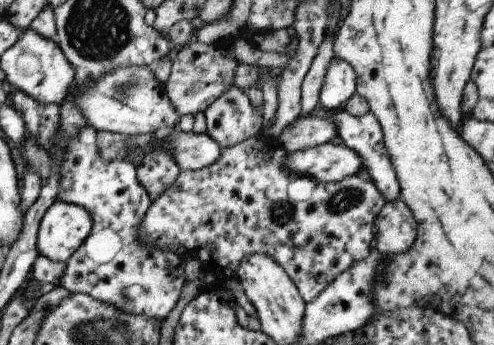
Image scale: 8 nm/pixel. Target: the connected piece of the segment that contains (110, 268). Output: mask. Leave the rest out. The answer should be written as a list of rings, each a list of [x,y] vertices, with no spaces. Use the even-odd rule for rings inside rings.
[[[91,127],[78,129],[78,132],[69,140],[63,154],[64,158],[59,162],[60,166],[57,170],[60,174],[58,201],[86,209],[92,221],[85,241],[66,260],[59,282],[69,292],[88,293],[92,298],[115,306],[124,312],[152,317],[155,321],[161,322],[176,304],[178,294],[185,285],[184,258],[179,257],[174,251],[147,247],[136,238],[139,232],[139,222],[152,200],[136,180],[136,164],[126,159],[103,161],[99,157],[95,145],[95,131],[95,128]],[[87,274],[94,274],[96,278],[94,284],[88,282]]]

